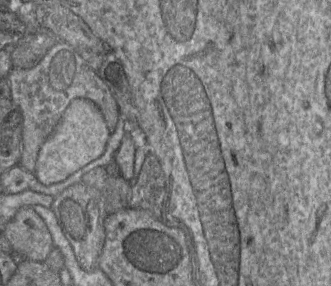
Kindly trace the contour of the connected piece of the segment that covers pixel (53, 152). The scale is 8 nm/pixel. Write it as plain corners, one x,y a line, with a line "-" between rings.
83,98
73,99
53,133
39,150
35,169
36,179
46,186
63,182
90,162
101,157
110,135
104,116
93,102

